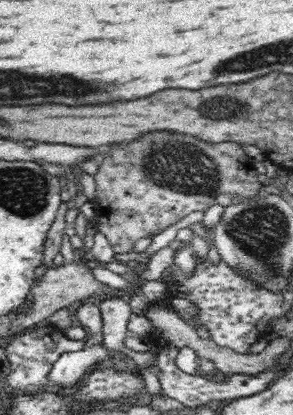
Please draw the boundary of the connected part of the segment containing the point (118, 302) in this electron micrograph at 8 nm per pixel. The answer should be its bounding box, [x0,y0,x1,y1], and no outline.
[97,295,132,353]

